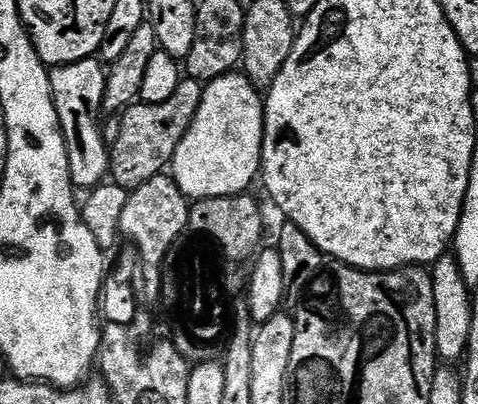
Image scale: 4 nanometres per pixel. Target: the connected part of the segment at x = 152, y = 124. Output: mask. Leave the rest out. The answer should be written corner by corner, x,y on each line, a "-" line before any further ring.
186,77
163,104
141,102
130,105
120,115
121,131
118,132
117,139
111,142
109,156
111,178
119,185
126,186
126,191
132,192
147,180
158,177
164,171
161,169
164,166
166,169
172,163
175,148
181,143
181,137
189,130
193,117
197,115
202,89
202,83

